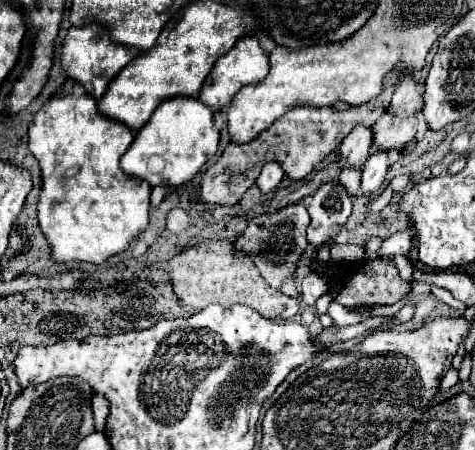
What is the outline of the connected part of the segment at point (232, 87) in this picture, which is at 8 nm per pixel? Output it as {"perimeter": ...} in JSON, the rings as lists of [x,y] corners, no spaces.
{"perimeter":[[[246,36],[246,38],[240,38],[234,48],[224,54],[222,58],[218,58],[214,70],[210,72],[210,76],[204,80],[204,86],[200,90],[200,102],[206,104],[208,108],[212,110],[224,110],[230,106],[234,94],[242,88],[242,86],[248,86],[248,84],[256,84],[260,80],[266,78],[270,70],[270,64],[268,64],[268,54],[260,48],[258,40],[254,36]]]}

